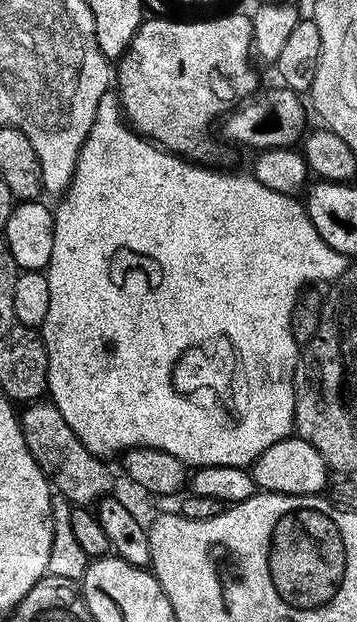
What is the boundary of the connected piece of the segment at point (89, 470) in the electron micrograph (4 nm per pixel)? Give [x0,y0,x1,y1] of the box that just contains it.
[19,403,113,507]

